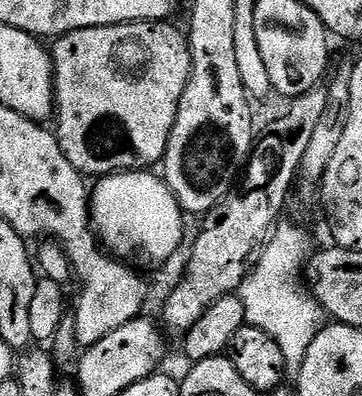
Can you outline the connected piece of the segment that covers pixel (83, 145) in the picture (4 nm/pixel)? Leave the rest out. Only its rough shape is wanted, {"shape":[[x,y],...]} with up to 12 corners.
{"shape":[[172,22],[51,45],[85,178],[163,161],[192,69]]}

